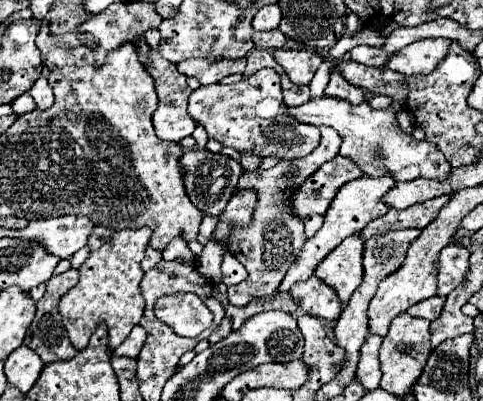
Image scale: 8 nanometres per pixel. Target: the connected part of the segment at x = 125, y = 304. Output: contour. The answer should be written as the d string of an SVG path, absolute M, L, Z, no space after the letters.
M149 228L119 230L105 246L93 250L85 264L79 268L77 286L69 290L59 302L59 314L63 318L65 330L75 350L83 350L87 346L91 334L101 322L105 322L109 328L111 350L115 350L139 324L145 310L145 298L139 290L139 282L145 274L141 270L141 260L145 256L149 238L151 238Z

